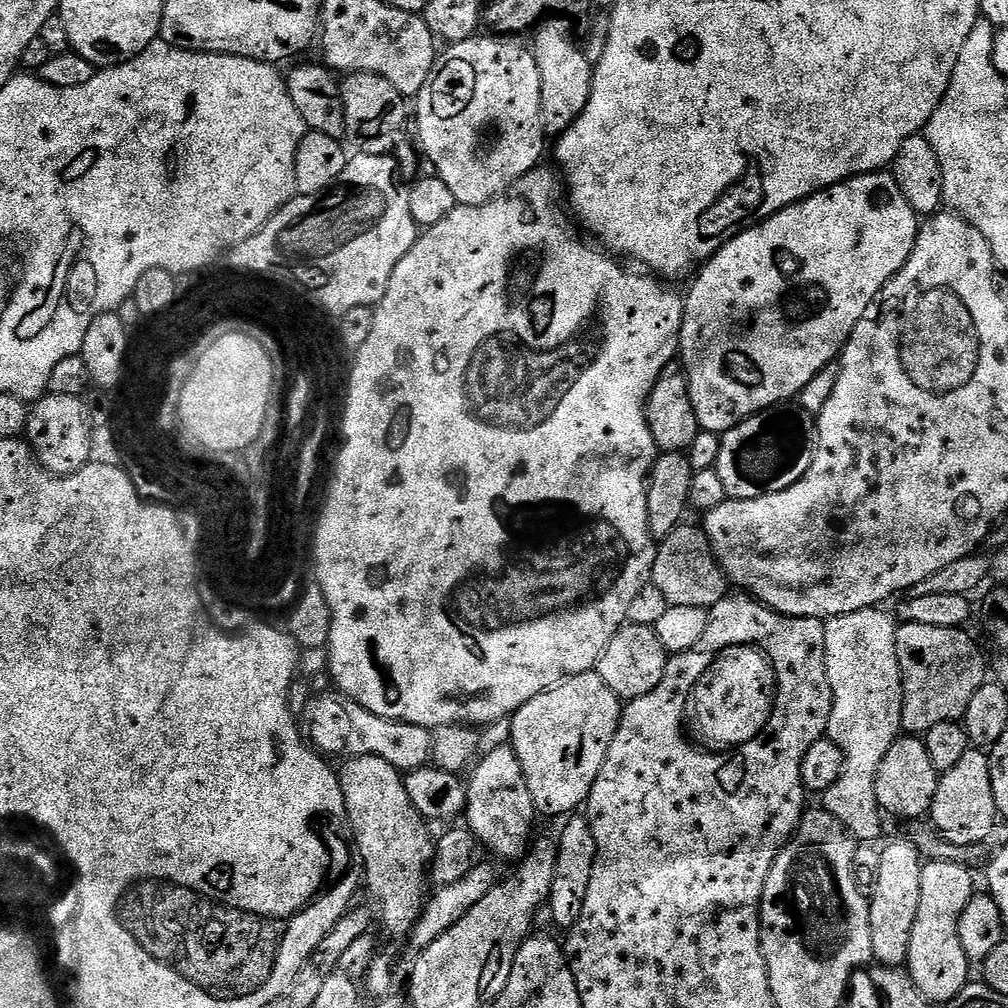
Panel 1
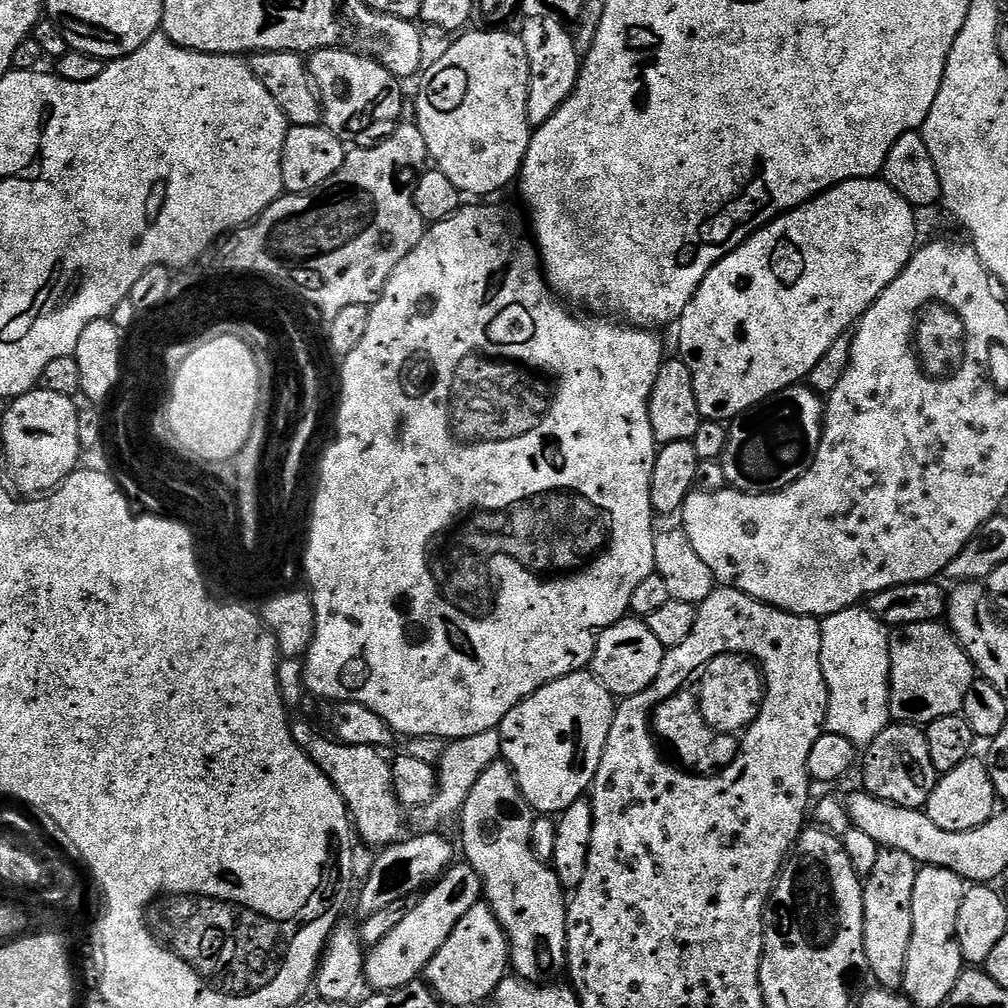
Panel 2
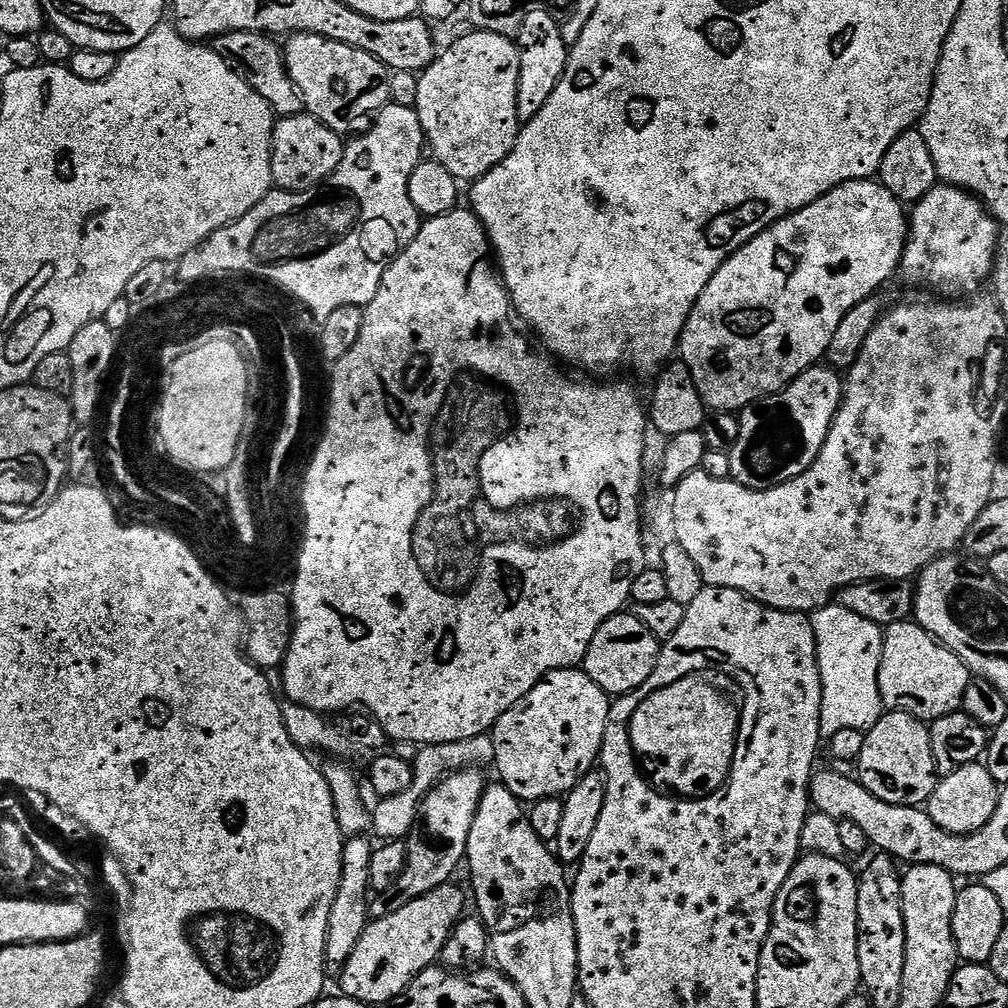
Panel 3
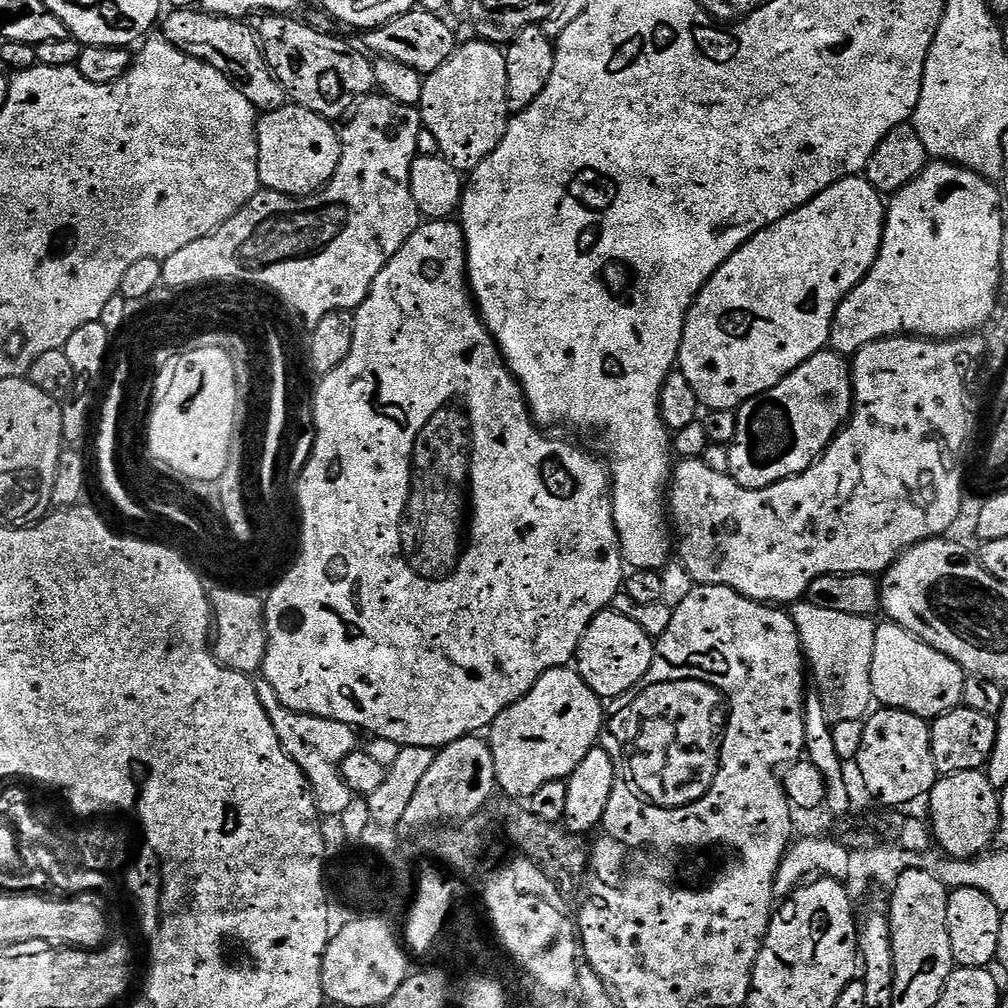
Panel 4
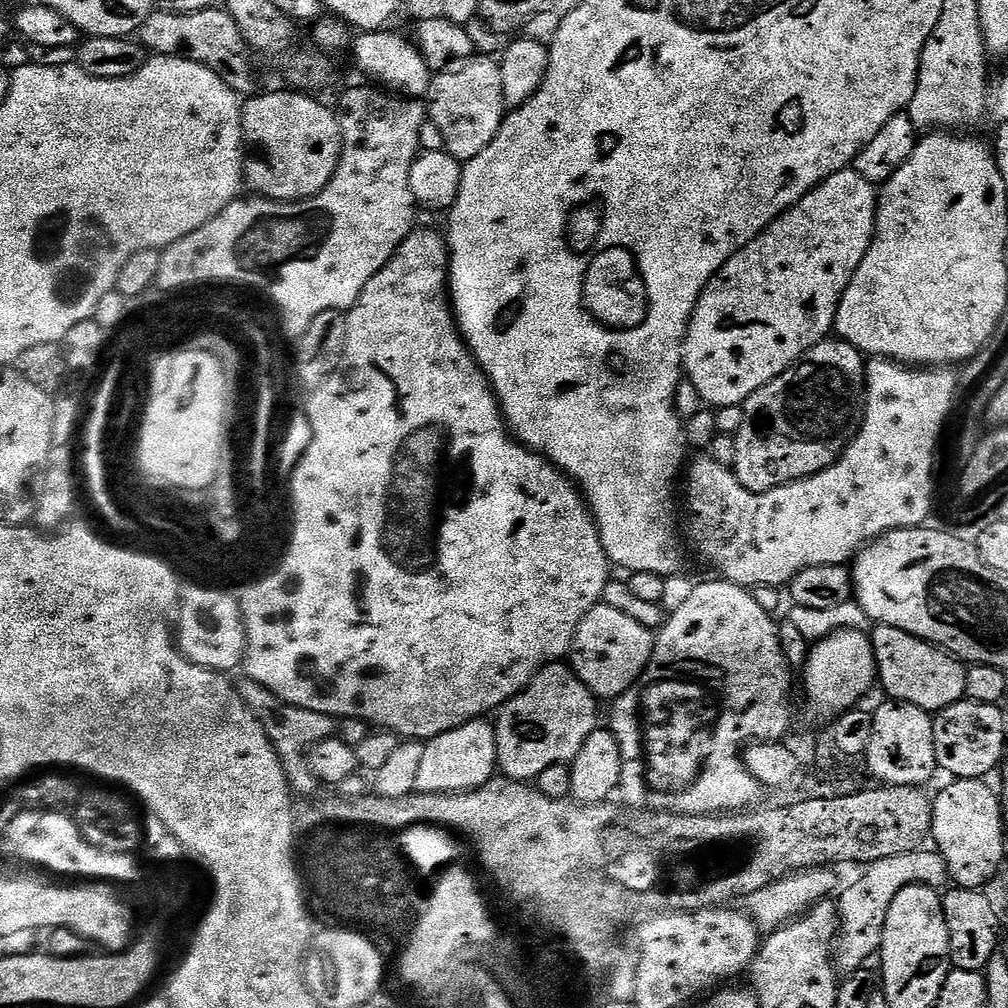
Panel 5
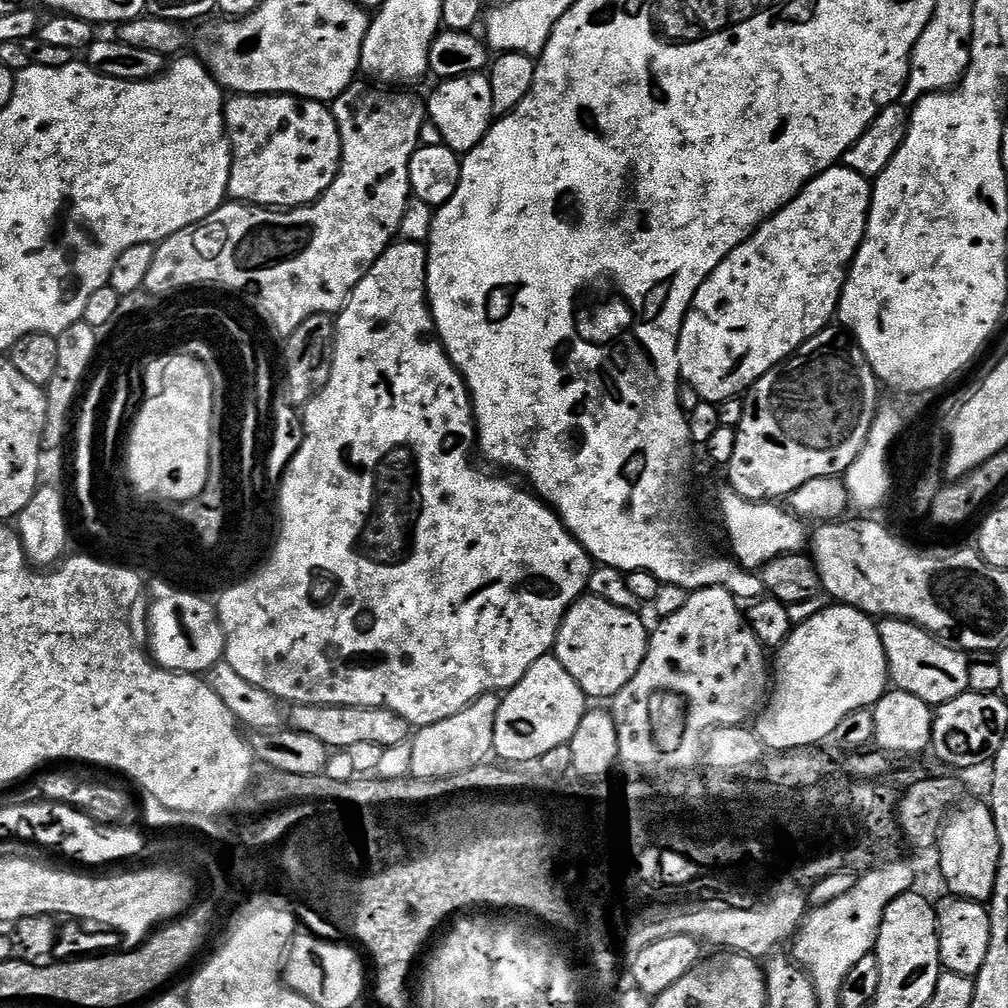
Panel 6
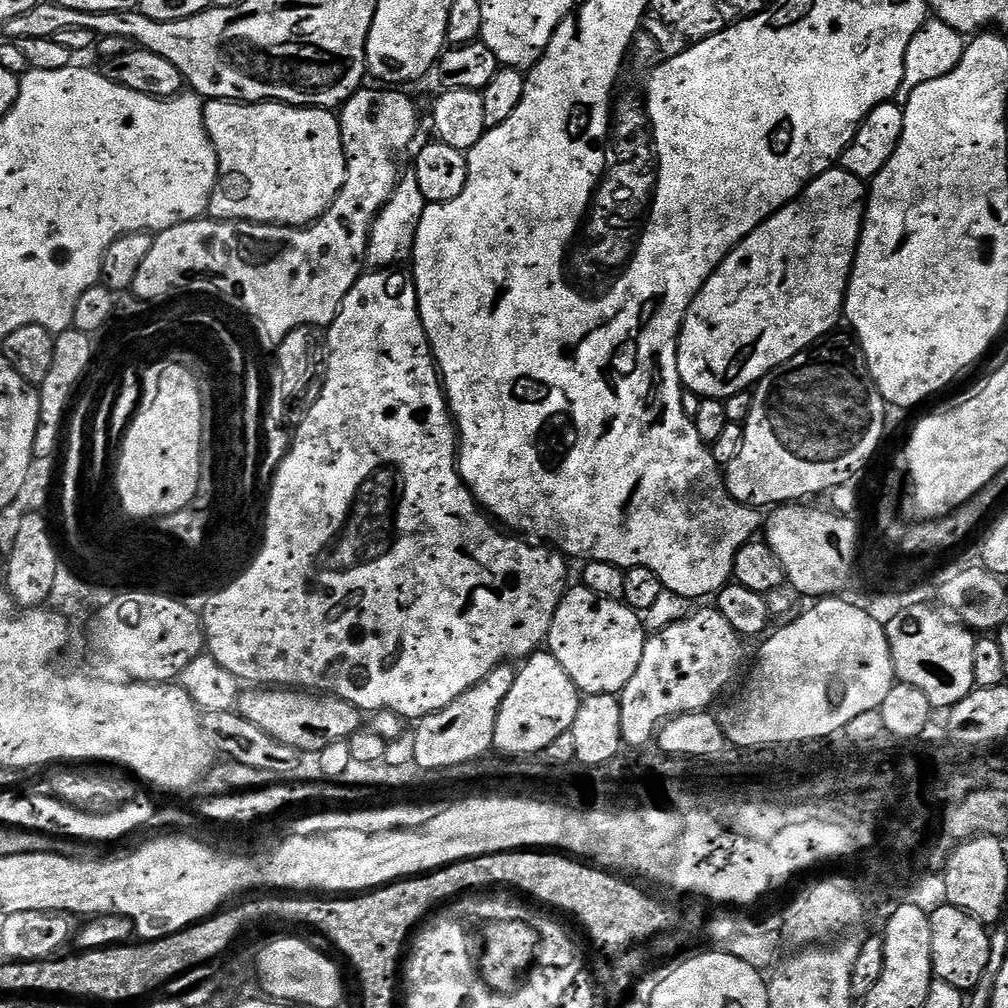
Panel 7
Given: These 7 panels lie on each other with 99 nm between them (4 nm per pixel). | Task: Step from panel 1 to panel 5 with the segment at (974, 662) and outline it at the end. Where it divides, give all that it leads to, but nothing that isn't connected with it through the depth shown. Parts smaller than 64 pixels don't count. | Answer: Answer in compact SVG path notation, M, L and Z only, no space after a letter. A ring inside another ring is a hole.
M876 624L871 629L870 639L876 655L879 687L884 687L891 699L913 704L929 714L941 712L943 708L965 699L966 668L956 657L949 656L935 644L928 644L917 636L885 624Z

